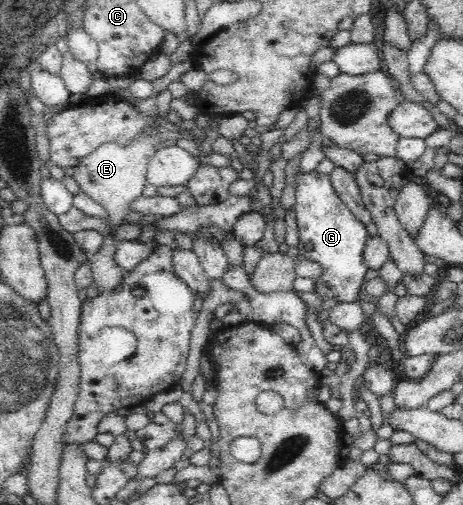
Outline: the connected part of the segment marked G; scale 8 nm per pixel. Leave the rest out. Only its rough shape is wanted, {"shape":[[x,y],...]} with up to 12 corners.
{"shape":[[299,168],[294,211],[301,256],[322,274],[312,291],[360,304],[370,344],[379,305],[359,296],[370,238],[329,174]]}

